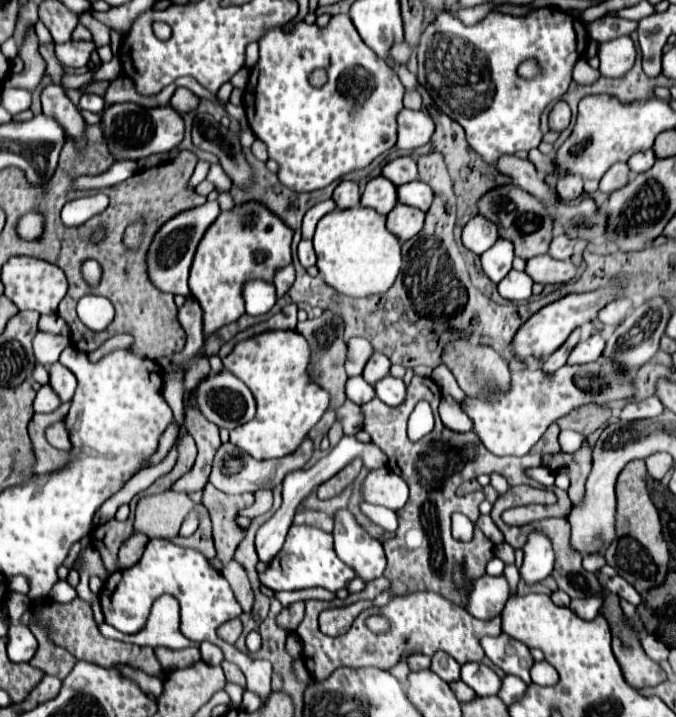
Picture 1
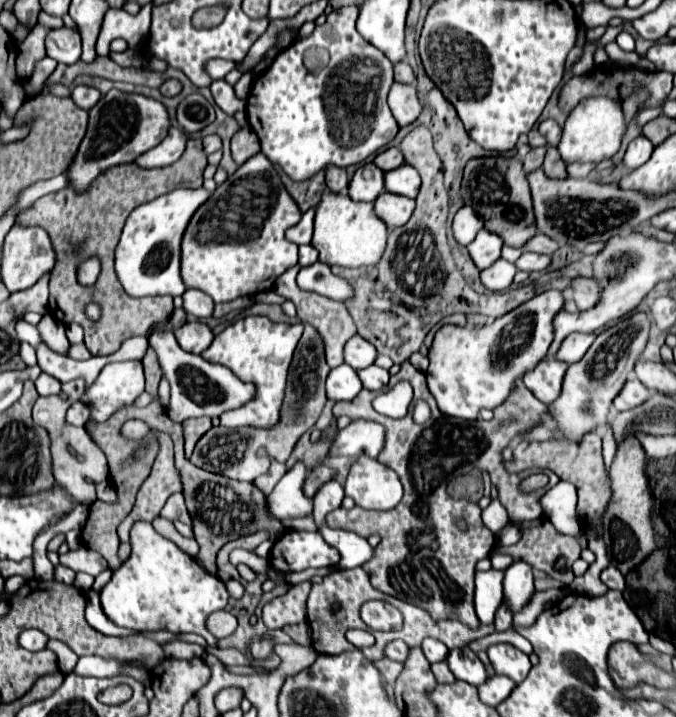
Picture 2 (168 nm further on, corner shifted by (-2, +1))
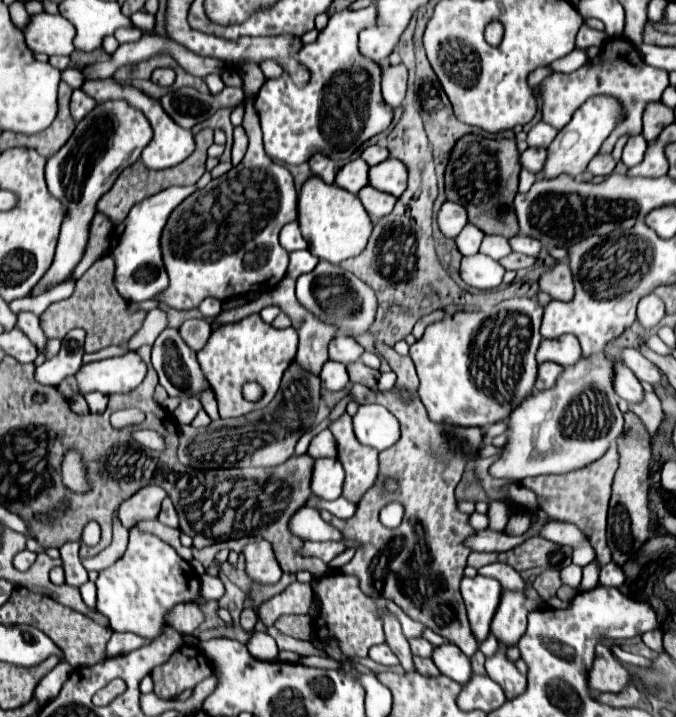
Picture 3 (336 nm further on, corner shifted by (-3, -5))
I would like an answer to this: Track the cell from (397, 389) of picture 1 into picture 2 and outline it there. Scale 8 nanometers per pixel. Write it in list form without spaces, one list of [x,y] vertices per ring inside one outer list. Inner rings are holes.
[[[368,366],[366,370],[358,370],[358,376],[364,384],[366,390],[384,390],[388,386],[388,380],[390,380],[390,372],[380,368],[380,366]]]

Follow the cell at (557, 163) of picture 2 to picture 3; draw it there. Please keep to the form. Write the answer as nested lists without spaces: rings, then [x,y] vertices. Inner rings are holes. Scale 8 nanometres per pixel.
[[[527,148],[525,152],[519,154],[521,166],[533,174],[539,174],[543,170],[545,158],[547,158],[547,150],[543,150],[543,148]]]

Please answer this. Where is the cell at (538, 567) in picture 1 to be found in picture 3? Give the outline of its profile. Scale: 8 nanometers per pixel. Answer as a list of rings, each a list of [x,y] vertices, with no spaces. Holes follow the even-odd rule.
[[[527,582],[527,592],[509,592],[501,596],[501,604],[491,620],[491,634],[505,646],[515,646],[527,628],[527,612],[539,608],[539,594]]]

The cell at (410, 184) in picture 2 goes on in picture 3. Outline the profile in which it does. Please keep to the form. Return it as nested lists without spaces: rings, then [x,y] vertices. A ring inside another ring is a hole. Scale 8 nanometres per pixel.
[[[387,158],[369,168],[369,184],[379,188],[381,192],[399,196],[407,186],[407,168],[403,162],[395,158]]]

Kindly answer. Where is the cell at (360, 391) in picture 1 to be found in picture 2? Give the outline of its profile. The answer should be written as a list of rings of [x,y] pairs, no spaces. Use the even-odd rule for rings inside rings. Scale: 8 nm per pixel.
[[[342,364],[338,368],[332,368],[330,370],[330,378],[326,380],[326,392],[328,392],[328,398],[330,400],[354,400],[360,390],[362,390],[362,382],[356,374],[354,368]]]

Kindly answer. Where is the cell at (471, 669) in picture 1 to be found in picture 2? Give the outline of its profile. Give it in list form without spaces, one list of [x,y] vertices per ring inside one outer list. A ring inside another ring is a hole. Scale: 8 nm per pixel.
[[[458,648],[458,650],[450,650],[446,664],[450,666],[452,674],[458,680],[464,680],[472,686],[480,686],[488,680],[486,668],[480,662],[480,658],[470,650],[470,648]]]

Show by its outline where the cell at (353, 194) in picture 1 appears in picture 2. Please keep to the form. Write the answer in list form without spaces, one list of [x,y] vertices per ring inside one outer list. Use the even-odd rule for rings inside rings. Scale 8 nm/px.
[[[330,166],[330,170],[326,170],[326,186],[330,192],[336,192],[336,194],[346,192],[348,184],[350,184],[350,180],[348,180],[346,170],[336,168],[336,166]]]

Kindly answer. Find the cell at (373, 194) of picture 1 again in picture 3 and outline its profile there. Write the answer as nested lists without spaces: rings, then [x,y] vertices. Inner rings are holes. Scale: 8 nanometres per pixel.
[[[355,158],[355,160],[349,160],[335,176],[335,184],[357,194],[359,188],[363,188],[363,184],[369,184],[367,180],[367,168],[369,164],[361,158]]]

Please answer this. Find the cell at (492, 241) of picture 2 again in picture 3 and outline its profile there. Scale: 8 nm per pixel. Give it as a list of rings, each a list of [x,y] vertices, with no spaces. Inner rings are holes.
[[[465,224],[463,230],[455,236],[455,242],[457,242],[457,248],[459,248],[461,254],[479,252],[481,240],[483,240],[483,232],[479,228],[475,228],[473,224]]]

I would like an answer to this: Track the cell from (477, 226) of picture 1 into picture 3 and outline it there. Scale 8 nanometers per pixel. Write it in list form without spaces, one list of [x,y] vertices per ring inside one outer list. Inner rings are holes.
[[[443,202],[441,208],[439,208],[439,214],[437,214],[437,224],[439,224],[439,230],[449,236],[449,238],[455,238],[463,224],[467,224],[467,212],[461,204],[455,204],[455,202]]]

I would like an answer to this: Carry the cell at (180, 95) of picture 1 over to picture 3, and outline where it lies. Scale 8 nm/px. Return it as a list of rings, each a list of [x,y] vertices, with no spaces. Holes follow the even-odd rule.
[[[157,68],[153,74],[151,74],[151,80],[159,86],[171,86],[173,80],[175,80],[175,72],[171,68]]]

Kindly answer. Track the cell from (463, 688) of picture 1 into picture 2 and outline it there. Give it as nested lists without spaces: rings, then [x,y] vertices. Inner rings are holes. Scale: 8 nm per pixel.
[[[446,662],[432,664],[432,672],[434,672],[438,684],[454,684],[454,682],[456,682],[456,678],[454,678],[454,674],[450,672],[450,668],[448,668]]]

